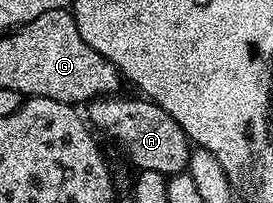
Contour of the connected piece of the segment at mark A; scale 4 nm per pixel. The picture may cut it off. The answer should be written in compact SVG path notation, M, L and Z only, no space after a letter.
M122 94L113 96L99 96L88 104L88 120L99 133L107 132L118 139L122 152L135 164L138 170L156 170L156 174L167 178L175 176L178 172L185 172L190 166L190 153L192 145L180 122L172 118L160 106L151 100L137 98L138 100L125 100Z

